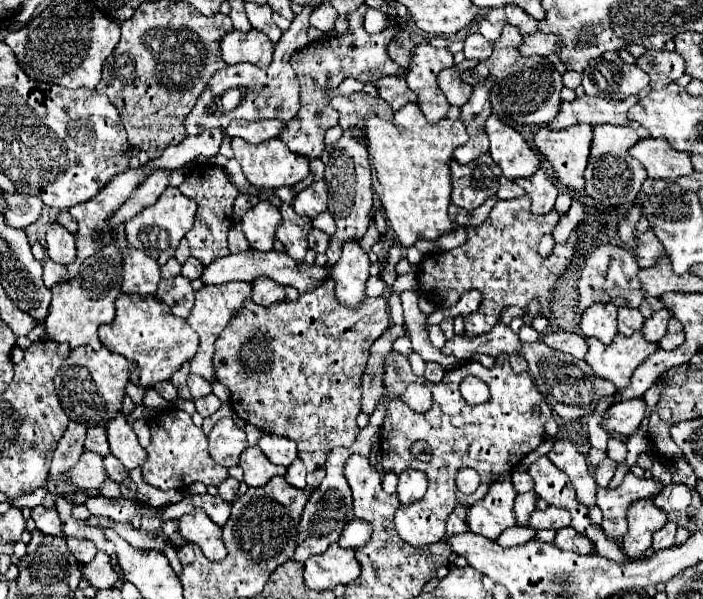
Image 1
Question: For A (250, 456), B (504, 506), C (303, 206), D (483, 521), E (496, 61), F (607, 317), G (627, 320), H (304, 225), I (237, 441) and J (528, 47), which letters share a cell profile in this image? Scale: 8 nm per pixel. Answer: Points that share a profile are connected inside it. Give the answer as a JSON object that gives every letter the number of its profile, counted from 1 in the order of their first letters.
{"A":1,"B":2,"C":3,"D":2,"E":4,"F":5,"G":6,"H":7,"I":8,"J":9}

